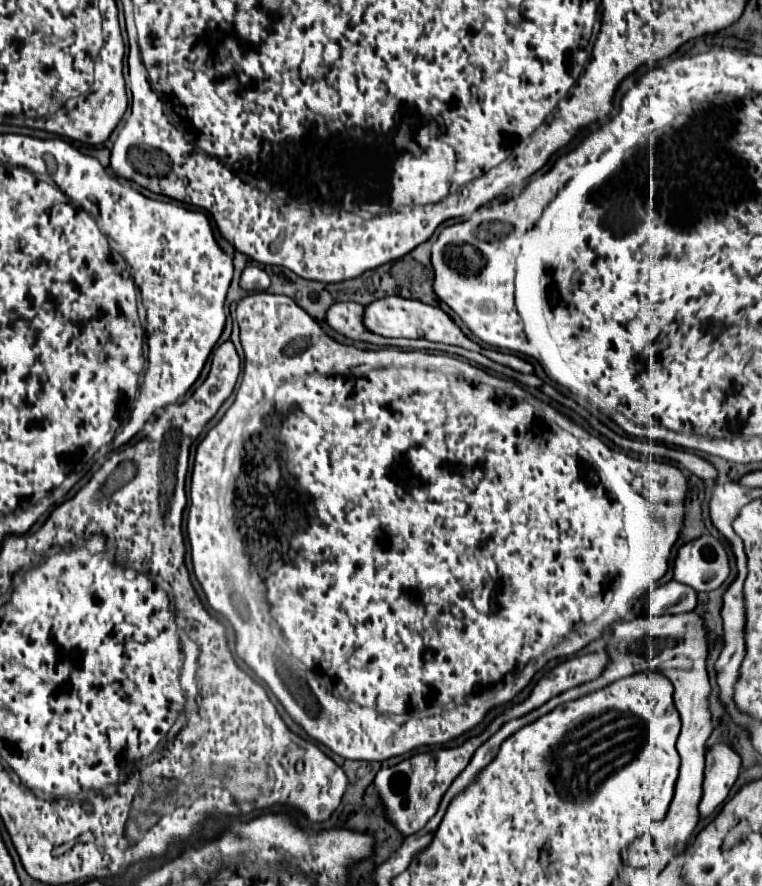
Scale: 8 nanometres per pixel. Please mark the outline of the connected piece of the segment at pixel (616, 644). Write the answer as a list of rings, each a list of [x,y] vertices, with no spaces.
[[[695,611],[679,613],[679,615],[661,615],[661,617],[637,617],[629,623],[625,623],[625,629],[621,633],[615,631],[611,635],[611,641],[607,647],[609,665],[605,667],[601,677],[553,697],[539,709],[527,713],[525,717],[505,723],[489,741],[485,741],[475,751],[475,755],[471,759],[471,783],[495,759],[501,743],[507,737],[511,737],[521,727],[533,723],[541,715],[553,711],[555,707],[559,707],[567,701],[573,701],[573,699],[579,699],[583,695],[597,691],[597,689],[603,689],[621,677],[629,677],[629,675],[635,675],[641,671],[661,671],[675,687],[675,707],[681,715],[683,727],[681,727],[681,735],[677,741],[677,751],[681,755],[681,771],[679,771],[679,779],[677,779],[677,787],[675,787],[675,797],[669,805],[665,819],[661,821],[661,829],[655,833],[655,843],[661,851],[683,847],[699,821],[697,807],[699,807],[701,795],[703,795],[703,765],[705,765],[705,751],[707,751],[705,743],[713,731],[713,717],[711,717],[711,707],[709,707],[711,683],[709,683],[709,675],[707,675],[707,655],[709,655],[707,647],[709,645],[707,645],[705,621]]]

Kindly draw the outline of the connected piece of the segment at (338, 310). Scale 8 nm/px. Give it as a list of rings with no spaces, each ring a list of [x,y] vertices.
[[[335,303],[335,305],[331,305],[331,309],[327,311],[327,323],[329,323],[337,333],[341,333],[341,335],[345,335],[345,337],[349,337],[349,339],[355,339],[355,341],[367,341],[367,343],[373,343],[373,345],[379,345],[379,347],[429,349],[429,351],[443,351],[443,353],[451,353],[451,355],[461,355],[461,357],[465,357],[465,359],[469,359],[469,361],[475,361],[475,363],[479,363],[479,365],[483,365],[483,367],[487,367],[487,369],[493,369],[495,373],[501,373],[501,375],[505,375],[505,377],[509,377],[509,379],[513,379],[513,381],[517,381],[517,383],[523,383],[523,385],[529,385],[529,387],[541,387],[541,383],[543,383],[537,375],[525,375],[525,373],[513,371],[513,369],[509,369],[509,367],[505,367],[505,365],[499,365],[499,363],[495,363],[495,361],[487,359],[487,357],[481,355],[481,353],[467,351],[467,349],[463,349],[463,347],[453,347],[453,345],[445,345],[445,343],[433,343],[433,341],[425,341],[425,339],[385,339],[385,337],[373,335],[373,333],[367,331],[367,327],[363,325],[363,313],[365,313],[365,307],[359,305],[359,303]]]

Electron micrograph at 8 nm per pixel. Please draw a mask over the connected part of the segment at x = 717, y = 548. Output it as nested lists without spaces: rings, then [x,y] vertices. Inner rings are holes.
[[[701,535],[685,543],[675,559],[675,581],[695,591],[713,591],[729,577],[729,557],[725,547],[713,535]]]

